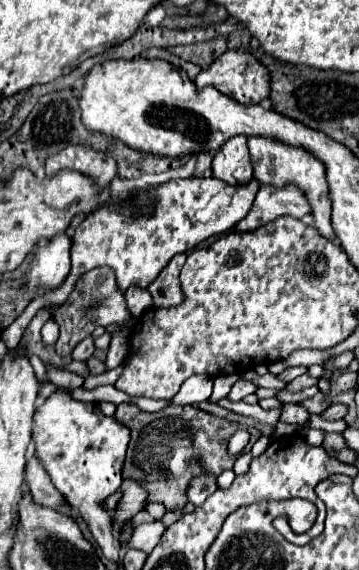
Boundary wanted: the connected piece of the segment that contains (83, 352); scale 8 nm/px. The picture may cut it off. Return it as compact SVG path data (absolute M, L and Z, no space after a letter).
M89 336L77 344L77 348L73 350L71 356L73 356L73 360L87 360L93 356L93 352L95 352L95 344L93 344L93 338Z

